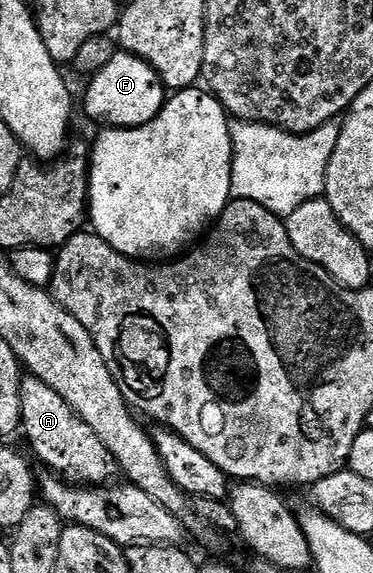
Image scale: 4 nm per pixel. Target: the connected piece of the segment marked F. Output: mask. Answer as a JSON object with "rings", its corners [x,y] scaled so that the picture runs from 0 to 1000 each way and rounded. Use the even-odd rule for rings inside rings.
{"rings":[[[316,92],[284,120],[244,133],[236,161],[225,166],[225,187],[236,201],[282,223],[378,222],[391,218],[437,190],[445,178],[445,154],[432,145],[418,122],[370,99]]]}

